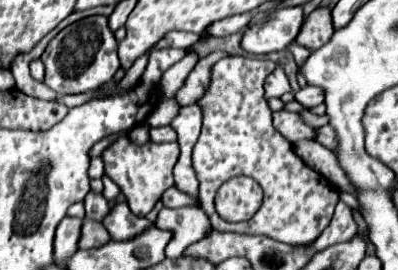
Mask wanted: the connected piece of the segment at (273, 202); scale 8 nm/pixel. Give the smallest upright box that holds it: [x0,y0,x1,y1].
[193,56,339,246]

